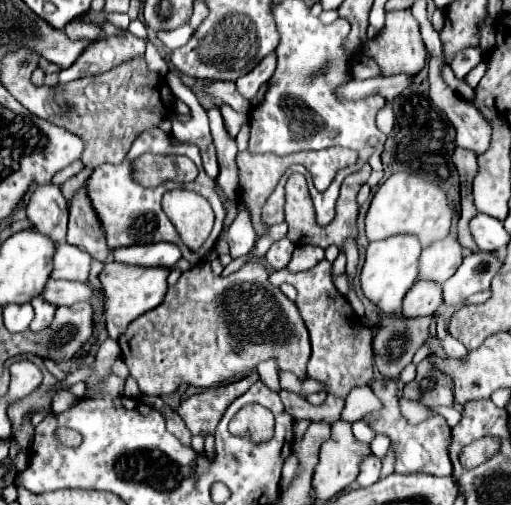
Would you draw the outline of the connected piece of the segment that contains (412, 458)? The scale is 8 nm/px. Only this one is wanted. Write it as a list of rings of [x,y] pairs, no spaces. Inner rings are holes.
[[[376,379],[370,383],[372,391],[376,393],[376,397],[384,403],[384,407],[376,413],[370,413],[366,417],[362,417],[362,421],[366,421],[378,435],[386,435],[392,443],[394,449],[394,457],[396,457],[396,465],[394,471],[396,473],[430,473],[430,475],[438,475],[438,477],[446,477],[452,475],[452,463],[448,457],[448,443],[450,443],[450,427],[446,423],[444,417],[430,417],[418,425],[410,425],[404,415],[400,413],[398,407],[398,387],[396,381],[392,379]]]

